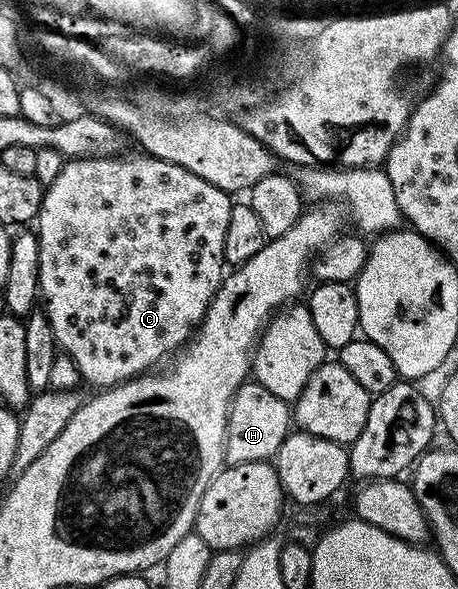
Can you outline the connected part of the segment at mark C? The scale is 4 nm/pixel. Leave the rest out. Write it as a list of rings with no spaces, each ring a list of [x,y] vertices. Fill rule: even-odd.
[[[143,151],[129,153],[112,157],[75,157],[67,160],[63,164],[60,175],[56,175],[54,182],[43,192],[42,209],[36,218],[36,232],[40,243],[40,275],[38,276],[40,301],[44,306],[50,330],[59,350],[70,357],[72,363],[76,363],[87,386],[89,384],[98,385],[94,387],[121,385],[123,381],[130,381],[142,373],[151,372],[159,363],[165,362],[167,358],[177,353],[197,333],[198,326],[201,325],[216,291],[222,286],[224,276],[222,252],[224,234],[228,231],[231,194],[176,163],[152,157]]]

